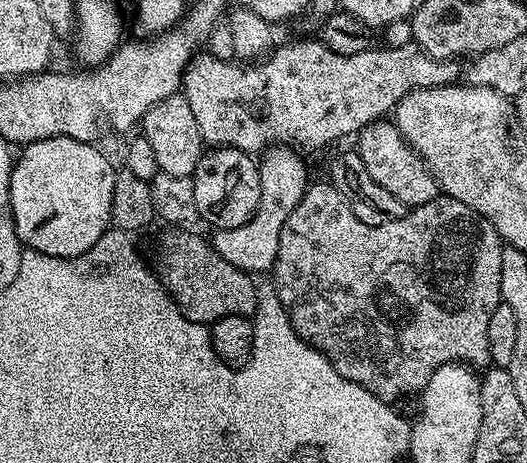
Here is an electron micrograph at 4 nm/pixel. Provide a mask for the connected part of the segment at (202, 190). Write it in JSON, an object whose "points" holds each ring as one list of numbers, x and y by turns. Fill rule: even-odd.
{"points":[[230,145,210,147,196,163,193,175,199,218,215,230,238,228,248,223,260,200,259,162,253,156]]}

